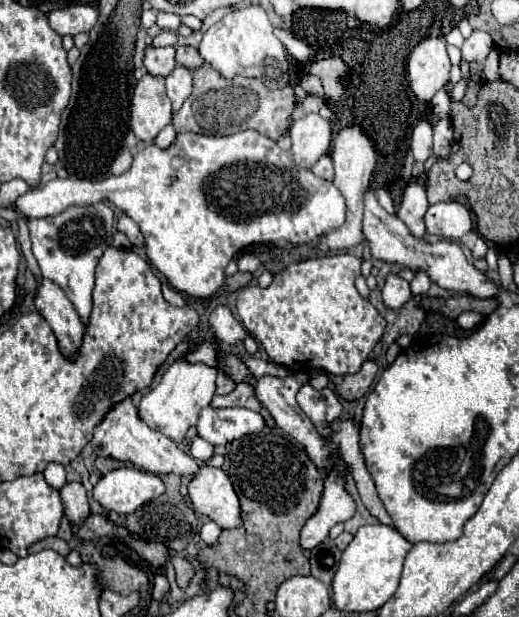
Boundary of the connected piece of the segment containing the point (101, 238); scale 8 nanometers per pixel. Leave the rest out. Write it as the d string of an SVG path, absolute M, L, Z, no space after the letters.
M106 202L90 206L70 206L58 216L52 218L32 218L28 220L32 252L40 264L42 276L52 280L64 290L72 306L76 308L82 324L90 322L92 312L92 290L94 290L94 270L102 252L112 246L112 228L114 212Z

